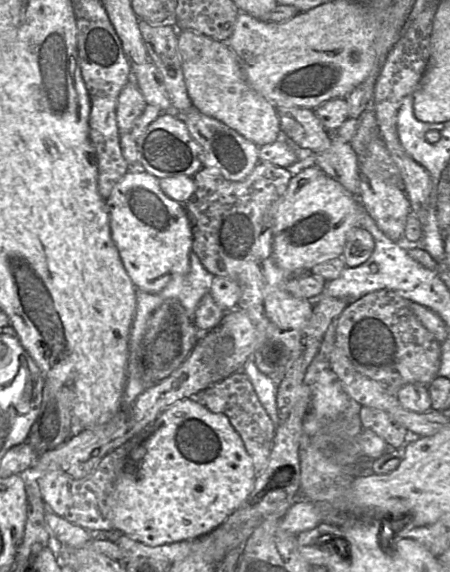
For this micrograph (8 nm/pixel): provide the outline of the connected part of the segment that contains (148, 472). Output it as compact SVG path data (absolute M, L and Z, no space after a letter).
M185 398L163 410L157 419L143 429L134 439L116 449L117 478L112 492L107 499L109 518L113 529L149 546L159 546L174 542L195 539L210 533L220 526L234 511L236 511L248 498L254 489L257 478L251 456L246 451L243 440L231 425L226 415L211 412L198 398Z

